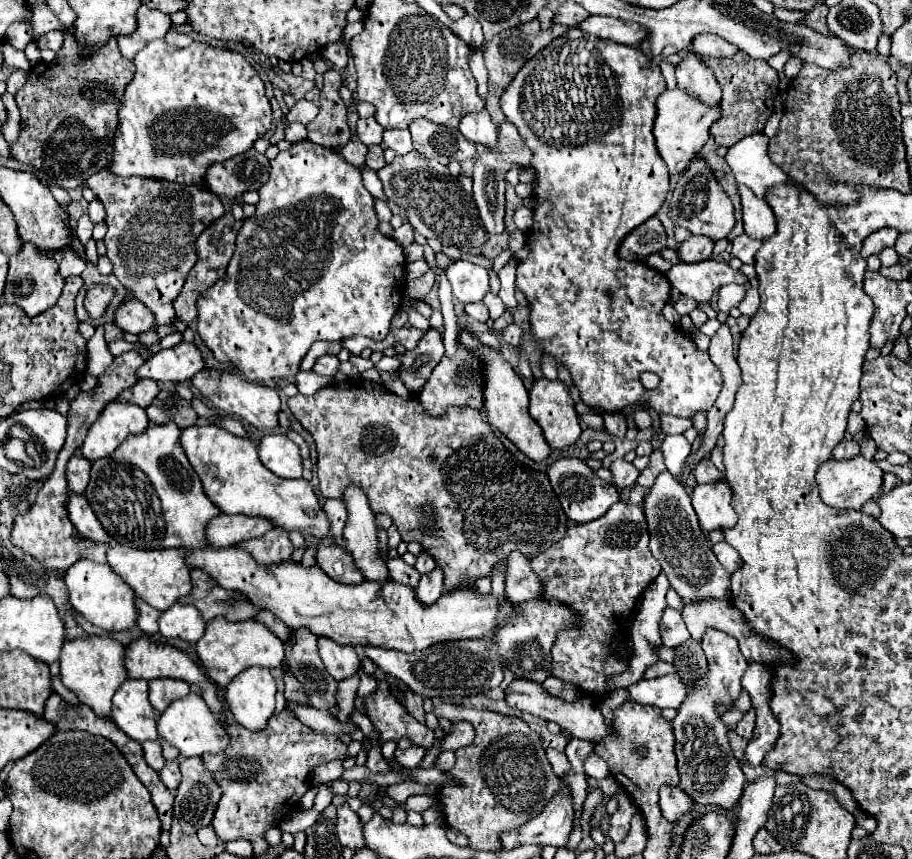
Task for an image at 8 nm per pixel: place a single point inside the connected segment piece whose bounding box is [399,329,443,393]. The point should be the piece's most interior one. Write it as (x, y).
(417, 365)

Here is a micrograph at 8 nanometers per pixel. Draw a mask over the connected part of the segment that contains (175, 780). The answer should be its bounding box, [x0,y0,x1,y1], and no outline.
[159,759,181,793]

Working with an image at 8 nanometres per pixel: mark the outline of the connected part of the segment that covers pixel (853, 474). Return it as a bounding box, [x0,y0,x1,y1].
[817,455,883,511]

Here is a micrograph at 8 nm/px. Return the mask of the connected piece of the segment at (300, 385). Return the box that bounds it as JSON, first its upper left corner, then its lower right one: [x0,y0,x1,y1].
[297,371,333,395]

